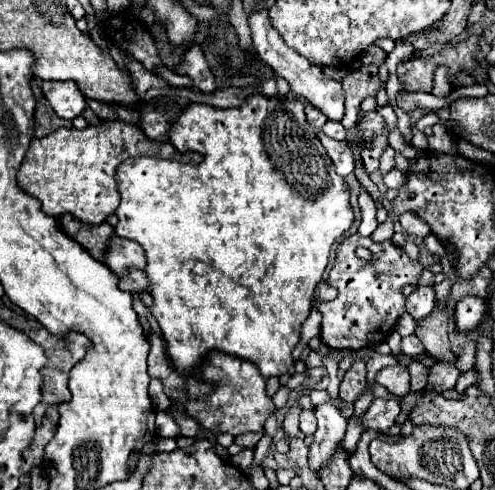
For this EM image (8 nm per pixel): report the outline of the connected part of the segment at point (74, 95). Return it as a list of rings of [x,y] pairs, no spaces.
[[[47,80],[41,84],[41,90],[45,94],[45,98],[49,100],[51,108],[57,112],[59,118],[65,120],[73,120],[77,118],[85,106],[87,100],[81,94],[81,90],[77,88],[77,84],[73,84],[71,80],[67,82],[59,82],[59,80]]]

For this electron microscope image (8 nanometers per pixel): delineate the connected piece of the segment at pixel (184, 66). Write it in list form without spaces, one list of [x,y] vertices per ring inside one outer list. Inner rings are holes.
[[[191,46],[191,48],[183,54],[183,62],[181,62],[173,72],[189,76],[201,92],[213,92],[213,90],[217,88],[215,78],[213,78],[213,74],[211,74],[211,68],[207,66],[205,54],[201,52],[199,46]]]

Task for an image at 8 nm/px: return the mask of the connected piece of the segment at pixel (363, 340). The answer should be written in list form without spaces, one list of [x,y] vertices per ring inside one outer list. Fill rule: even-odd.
[[[347,236],[337,246],[335,266],[329,272],[327,284],[339,290],[339,296],[329,302],[319,304],[321,312],[321,342],[335,350],[361,350],[377,342],[387,340],[393,332],[397,320],[405,312],[405,296],[401,288],[405,284],[417,284],[423,266],[419,260],[411,260],[403,248],[395,246],[391,240],[373,242],[369,236]],[[365,246],[371,252],[371,260],[363,262],[355,250]]]

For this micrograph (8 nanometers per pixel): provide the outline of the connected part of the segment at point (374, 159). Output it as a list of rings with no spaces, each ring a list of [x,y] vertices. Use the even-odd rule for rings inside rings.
[[[371,110],[371,112],[361,112],[359,114],[359,128],[363,132],[361,134],[363,166],[365,166],[365,172],[371,174],[379,168],[379,158],[385,152],[385,148],[389,146],[387,124],[377,110]]]

